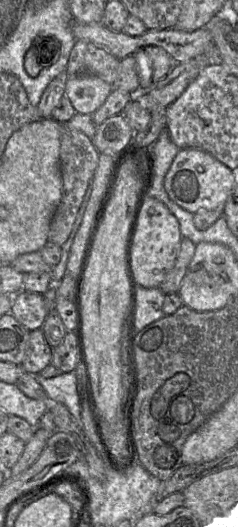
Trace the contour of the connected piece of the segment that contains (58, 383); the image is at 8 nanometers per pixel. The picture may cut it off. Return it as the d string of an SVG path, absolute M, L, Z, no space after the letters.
M75 371L62 373L52 378L44 378L40 374L32 375L45 390L48 401L65 405L80 427L81 403Z

